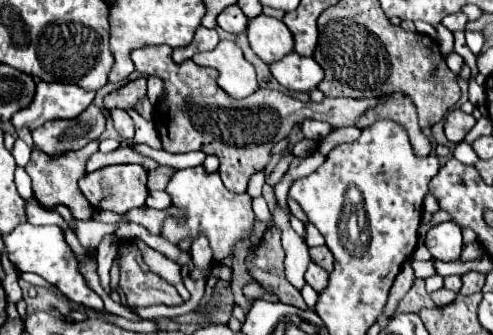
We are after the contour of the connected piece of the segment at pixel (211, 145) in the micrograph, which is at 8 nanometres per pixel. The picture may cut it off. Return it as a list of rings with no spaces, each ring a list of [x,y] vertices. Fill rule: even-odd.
[[[166,45],[158,47],[140,47],[130,53],[134,67],[142,75],[156,75],[164,81],[168,97],[154,107],[154,123],[162,139],[162,149],[168,153],[186,153],[186,151],[204,151],[206,155],[216,153],[220,157],[220,175],[224,187],[232,193],[246,193],[248,179],[252,173],[262,171],[270,157],[272,147],[288,137],[294,125],[300,125],[306,119],[326,121],[332,127],[354,127],[364,111],[384,103],[390,97],[372,97],[372,99],[326,99],[322,103],[302,103],[280,91],[260,89],[248,99],[236,101],[226,95],[216,79],[218,71],[212,67],[198,67],[192,59],[176,63],[172,59],[172,49]]]

